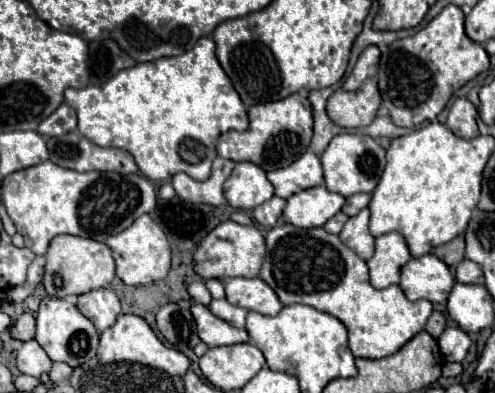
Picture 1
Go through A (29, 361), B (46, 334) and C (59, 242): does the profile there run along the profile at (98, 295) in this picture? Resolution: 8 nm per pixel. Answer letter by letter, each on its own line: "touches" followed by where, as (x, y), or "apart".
A: apart
B: touches (85, 316)
C: touches (92, 290)

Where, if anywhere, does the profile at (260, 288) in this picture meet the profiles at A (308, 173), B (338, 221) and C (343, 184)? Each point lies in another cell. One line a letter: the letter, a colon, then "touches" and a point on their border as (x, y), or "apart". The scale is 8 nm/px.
A: apart
B: apart
C: apart

